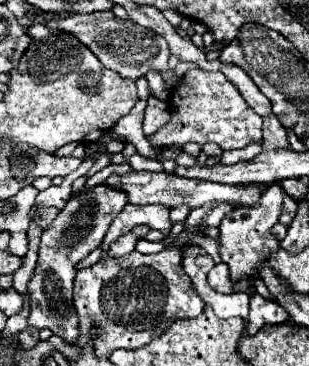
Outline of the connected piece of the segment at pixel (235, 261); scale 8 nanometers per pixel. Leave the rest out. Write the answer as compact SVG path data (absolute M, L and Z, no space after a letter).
M273 182L259 198L259 204L253 204L251 208L235 208L223 218L219 226L221 230L219 252L221 252L221 260L229 266L233 284L247 280L249 286L253 288L255 280L259 278L261 264L265 264L275 252L279 252L279 240L273 238L269 230L279 220L279 208L283 204L283 198L285 198L285 190L281 188L281 182Z

